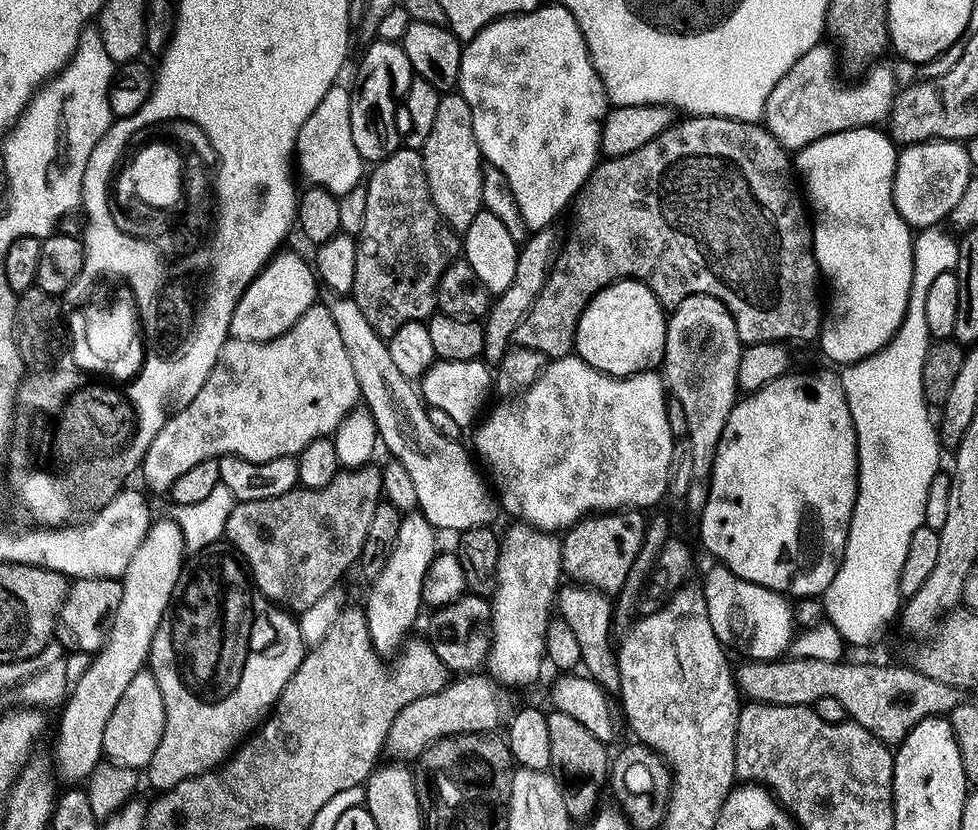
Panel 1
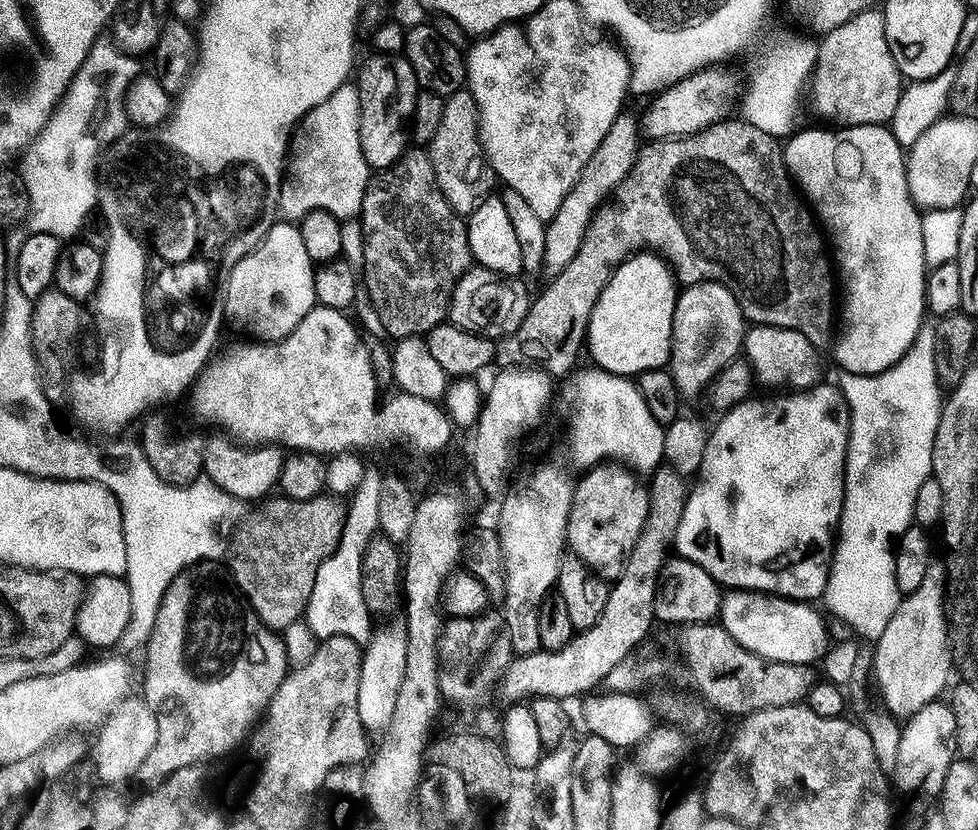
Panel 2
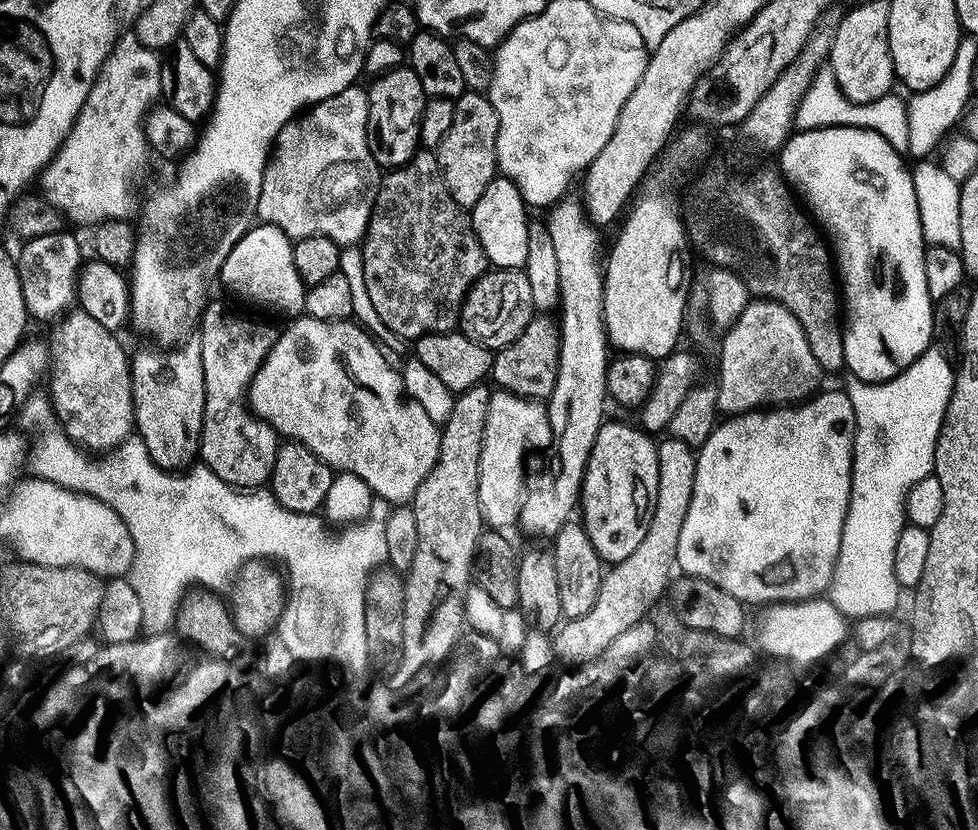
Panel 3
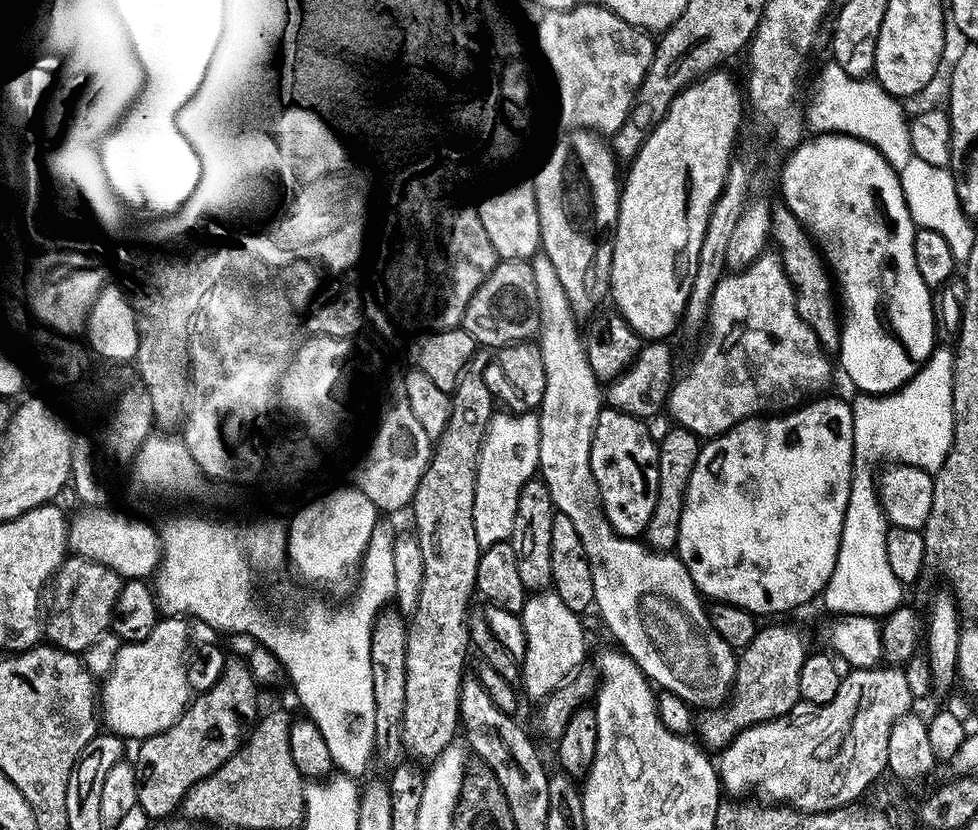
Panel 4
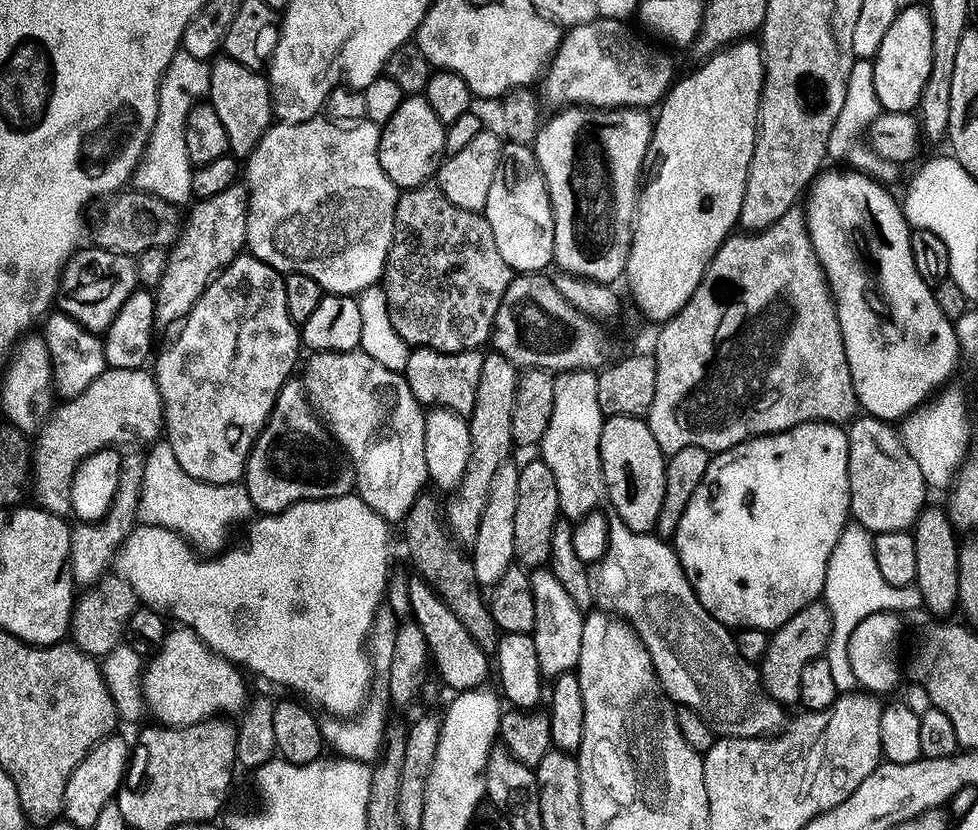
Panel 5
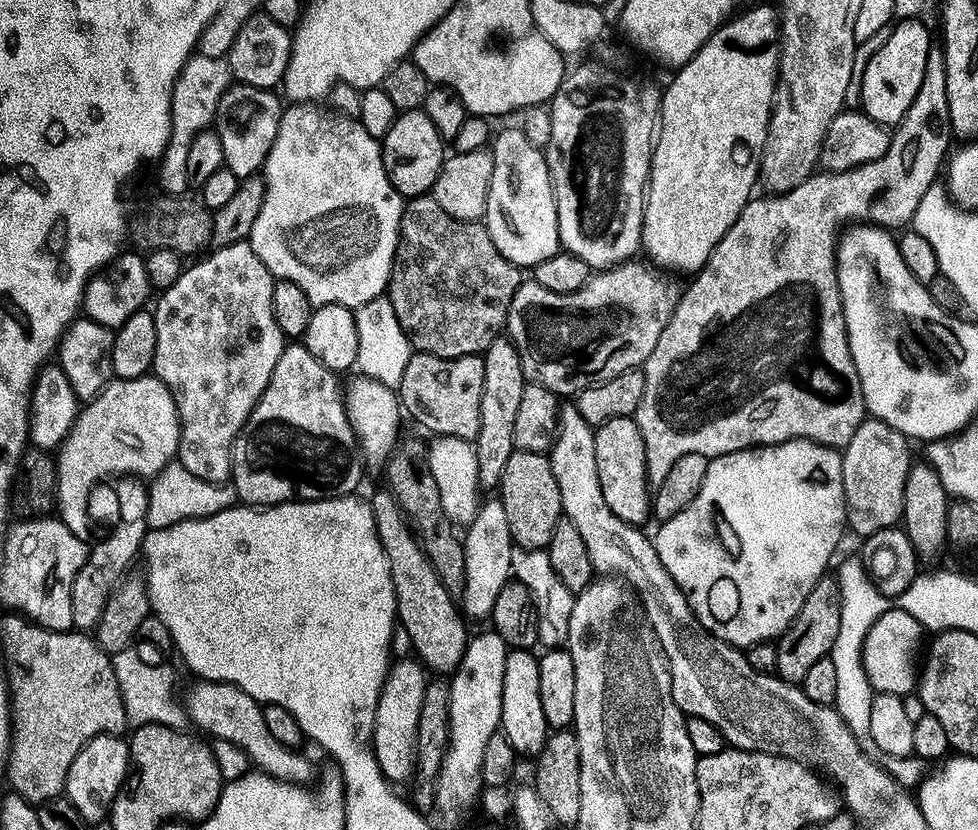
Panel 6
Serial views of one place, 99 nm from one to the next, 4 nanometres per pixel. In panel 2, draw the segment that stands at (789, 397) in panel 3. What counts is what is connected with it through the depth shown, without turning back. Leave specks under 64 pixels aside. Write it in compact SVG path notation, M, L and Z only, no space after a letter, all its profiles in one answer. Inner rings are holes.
M765 324L749 327L744 334L743 359L752 367L757 385L765 384L768 390L803 390L821 383L821 353L802 334L785 328L771 328Z

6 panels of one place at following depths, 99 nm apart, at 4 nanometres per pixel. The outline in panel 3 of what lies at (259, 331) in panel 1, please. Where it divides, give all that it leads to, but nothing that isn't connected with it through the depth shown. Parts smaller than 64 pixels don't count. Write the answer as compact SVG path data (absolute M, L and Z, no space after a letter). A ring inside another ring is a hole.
M263 222L253 225L237 242L220 268L219 281L242 299L266 306L289 316L304 312L307 285L301 280L294 265L293 241L273 224Z

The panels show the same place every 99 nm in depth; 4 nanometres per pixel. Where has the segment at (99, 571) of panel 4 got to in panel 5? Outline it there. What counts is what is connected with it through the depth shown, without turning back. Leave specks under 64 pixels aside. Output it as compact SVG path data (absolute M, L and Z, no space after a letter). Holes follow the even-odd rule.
M115 574L105 575L99 582L85 587L81 592L84 593L75 597L72 606L70 640L87 656L103 658L122 643L123 636L120 635L125 635L128 619L138 607L138 597L127 582Z

